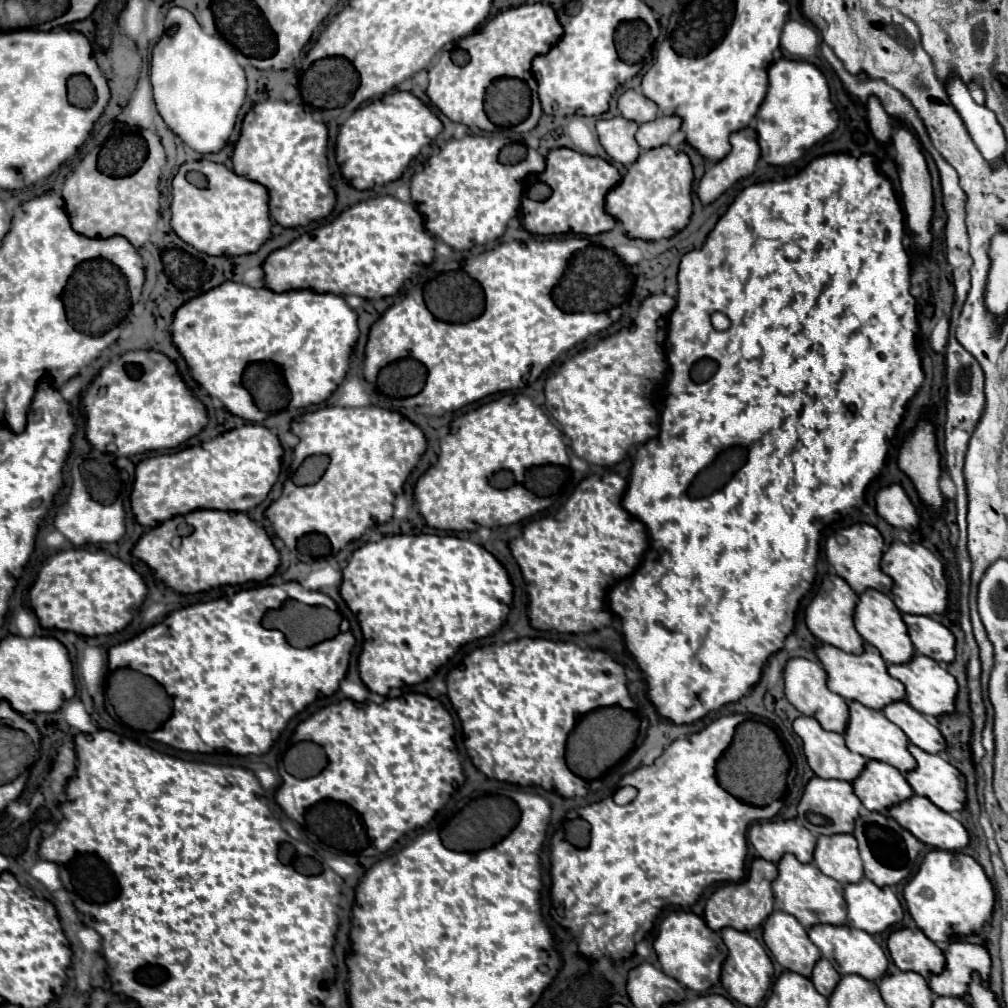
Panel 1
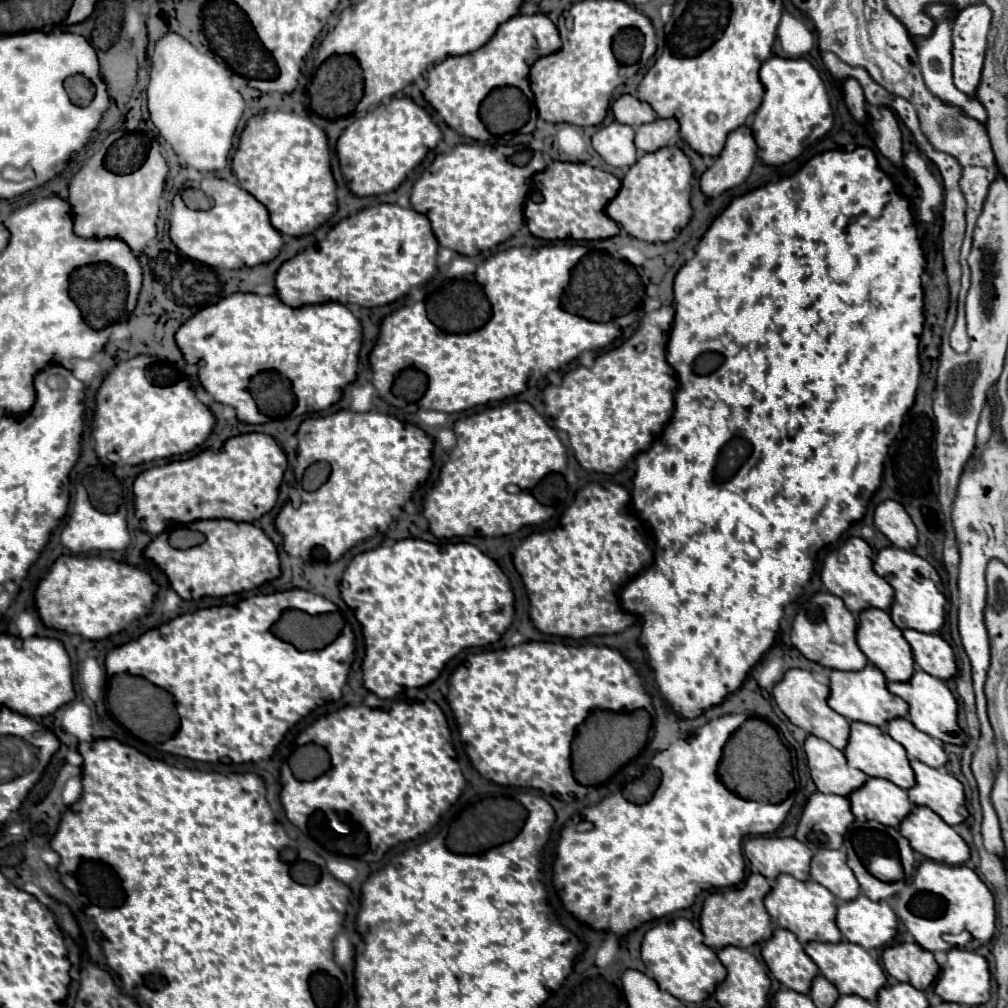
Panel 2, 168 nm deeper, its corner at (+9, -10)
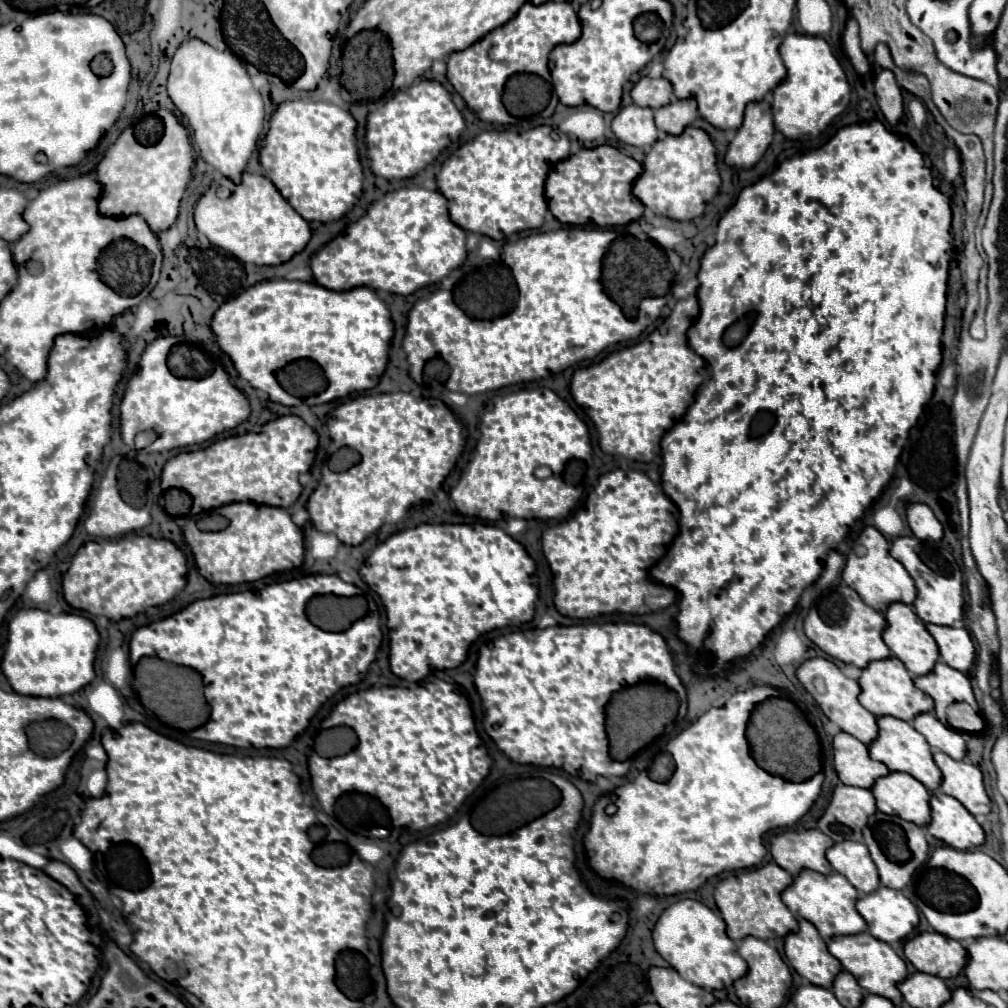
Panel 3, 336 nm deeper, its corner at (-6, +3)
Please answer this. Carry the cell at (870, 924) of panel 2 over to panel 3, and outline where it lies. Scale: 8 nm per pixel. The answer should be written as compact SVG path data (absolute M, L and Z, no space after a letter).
M878 887L874 893L862 895L856 909L866 919L868 933L884 943L904 941L920 923L912 901L902 891L888 887Z

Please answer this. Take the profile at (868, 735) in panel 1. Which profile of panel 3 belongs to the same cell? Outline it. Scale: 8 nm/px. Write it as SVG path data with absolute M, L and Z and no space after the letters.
M880 717L878 719L878 729L880 729L878 737L868 745L870 747L870 757L874 761L884 763L890 771L910 773L914 779L924 783L930 791L936 791L942 783L942 773L932 759L932 751L930 751L928 741L924 739L924 735L918 733L910 723L906 723L902 719L896 719L896 717Z

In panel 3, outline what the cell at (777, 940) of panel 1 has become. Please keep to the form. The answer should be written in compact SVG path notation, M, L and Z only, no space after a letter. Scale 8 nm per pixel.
M804 919L796 933L785 937L784 954L798 975L818 987L830 989L834 977L842 971L840 961L830 955L828 945L822 941L816 927Z

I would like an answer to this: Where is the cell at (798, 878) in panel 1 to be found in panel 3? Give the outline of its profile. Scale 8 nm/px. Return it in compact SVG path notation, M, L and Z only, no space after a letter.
M804 869L794 883L784 889L782 893L782 901L786 903L786 907L800 919L810 921L812 925L816 925L818 933L822 935L824 941L832 939L832 937L840 937L840 935L856 935L856 933L864 933L868 929L864 917L860 917L860 913L856 911L856 901L858 901L858 891L854 889L854 885L840 873L830 873L830 875L822 875L810 869Z

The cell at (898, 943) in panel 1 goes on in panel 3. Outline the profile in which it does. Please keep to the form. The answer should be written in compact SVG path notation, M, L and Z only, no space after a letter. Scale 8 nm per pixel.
M920 933L912 937L904 945L904 955L918 971L942 979L956 977L968 963L962 943L942 933Z

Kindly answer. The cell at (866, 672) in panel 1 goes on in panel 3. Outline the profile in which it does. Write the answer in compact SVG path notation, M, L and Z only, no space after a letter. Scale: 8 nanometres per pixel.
M890 657L890 659L880 659L880 661L872 661L864 671L862 677L858 679L860 683L860 703L876 717L896 717L902 721L912 721L916 715L920 713L930 713L934 709L934 701L920 689L916 689L910 673L906 671L904 663L898 657Z

